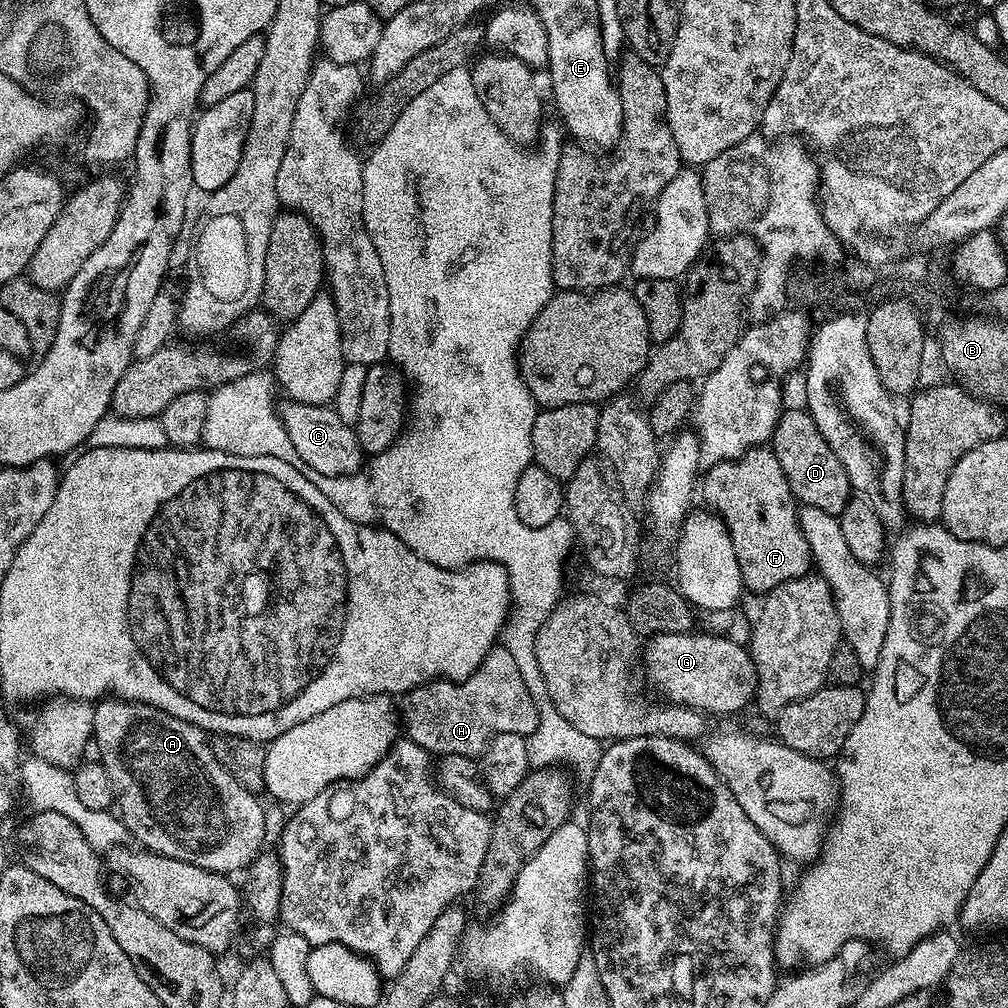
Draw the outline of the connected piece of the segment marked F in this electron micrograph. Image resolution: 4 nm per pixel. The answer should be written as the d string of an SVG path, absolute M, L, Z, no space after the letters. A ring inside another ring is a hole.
M771 447L751 448L743 452L737 460L723 460L711 465L707 471L702 476L702 492L704 488L704 500L708 503L705 505L728 527L744 588L747 591L767 594L774 590L774 586L782 586L782 582L809 575L810 565L813 563L812 553L808 550L806 538L800 533L799 523L794 522L794 497L791 492L784 490L788 483Z

